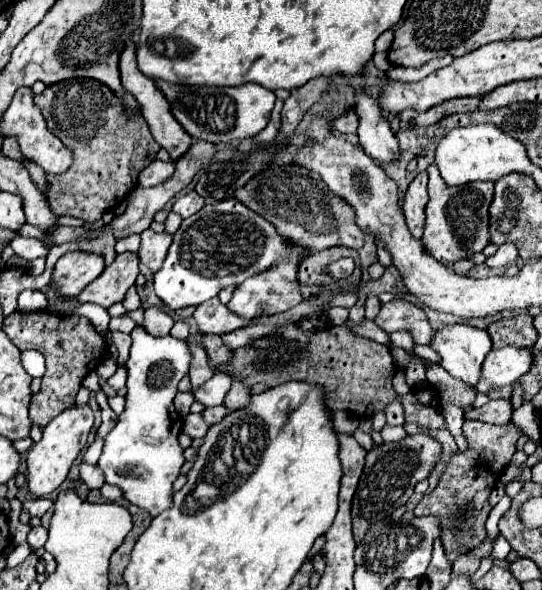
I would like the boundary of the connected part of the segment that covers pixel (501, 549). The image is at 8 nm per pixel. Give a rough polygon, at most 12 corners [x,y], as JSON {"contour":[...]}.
{"contour":[[499,533],[494,542],[492,555],[504,560],[511,546]]}

